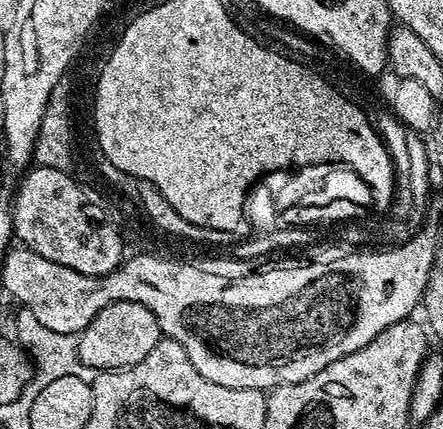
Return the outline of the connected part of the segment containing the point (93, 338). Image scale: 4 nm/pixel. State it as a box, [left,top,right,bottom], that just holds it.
[77,301,161,373]

